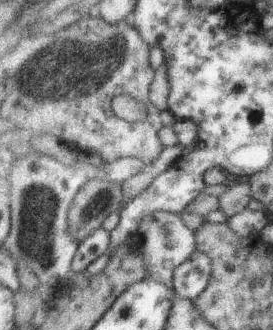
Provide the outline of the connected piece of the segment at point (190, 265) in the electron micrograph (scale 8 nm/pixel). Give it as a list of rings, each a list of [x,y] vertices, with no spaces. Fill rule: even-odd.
[[[199,249],[176,269],[175,289],[180,296],[197,300],[208,289],[214,272],[215,260]]]

